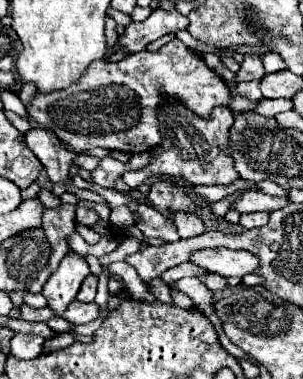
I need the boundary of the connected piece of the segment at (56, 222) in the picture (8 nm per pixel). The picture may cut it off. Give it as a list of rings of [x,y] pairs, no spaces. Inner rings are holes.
[[[63,204],[63,206],[57,206],[57,208],[47,208],[43,212],[43,232],[45,232],[45,238],[51,246],[51,254],[49,254],[47,266],[39,272],[35,282],[29,284],[31,292],[41,292],[47,278],[55,272],[55,268],[63,260],[63,256],[69,254],[71,248],[69,248],[67,238],[73,232],[77,232],[77,228],[75,228],[75,206]]]

